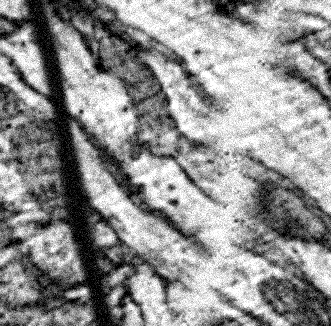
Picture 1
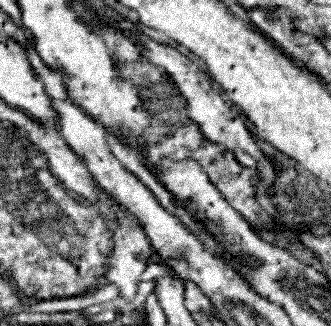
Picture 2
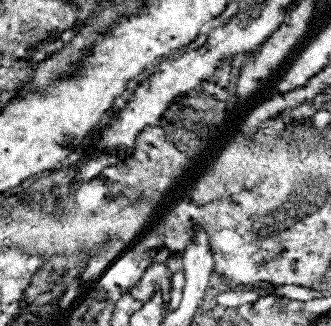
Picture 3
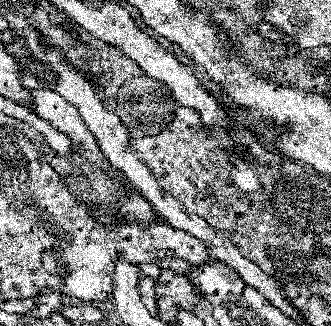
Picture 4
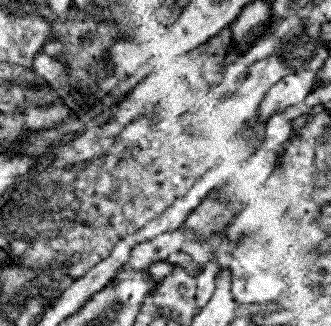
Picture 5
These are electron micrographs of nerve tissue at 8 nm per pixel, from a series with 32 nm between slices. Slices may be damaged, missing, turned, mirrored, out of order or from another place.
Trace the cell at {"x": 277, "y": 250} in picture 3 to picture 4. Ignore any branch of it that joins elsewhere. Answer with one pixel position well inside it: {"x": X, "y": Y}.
{"x": 13, "y": 207}

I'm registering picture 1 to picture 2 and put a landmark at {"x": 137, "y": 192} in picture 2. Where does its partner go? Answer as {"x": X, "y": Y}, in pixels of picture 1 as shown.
{"x": 108, "y": 192}

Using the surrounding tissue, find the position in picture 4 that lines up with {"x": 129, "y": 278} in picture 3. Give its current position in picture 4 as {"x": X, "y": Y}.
{"x": 204, "y": 285}

